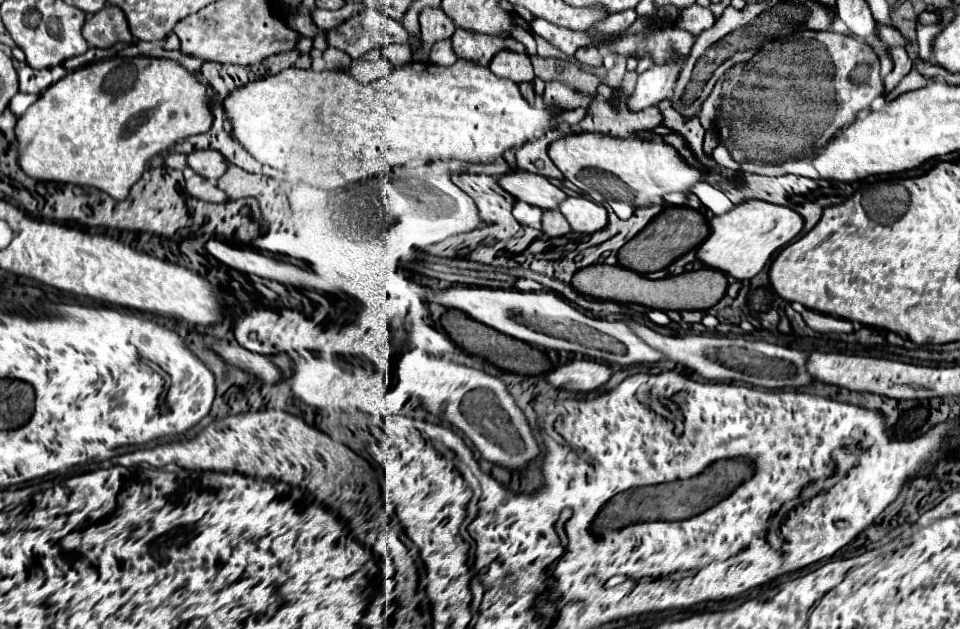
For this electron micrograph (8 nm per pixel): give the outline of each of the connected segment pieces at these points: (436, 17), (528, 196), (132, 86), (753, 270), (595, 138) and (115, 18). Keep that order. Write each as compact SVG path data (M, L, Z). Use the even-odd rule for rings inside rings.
M431 7L421 9L419 25L421 25L421 39L425 45L433 45L441 39L449 39L455 33L455 25L453 21L449 21L443 9L431 9Z
M527 171L507 173L507 175L499 177L497 183L503 191L507 191L517 201L525 201L525 203L539 207L543 211L557 209L559 203L567 197L559 187L551 185L545 177L535 175L535 173L527 173Z
M153 57L109 59L83 65L61 81L45 89L39 99L17 119L17 163L25 175L37 181L89 185L123 201L133 183L143 175L153 155L183 141L189 135L205 133L211 125L209 113L211 89L193 73L173 61L153 61Z
M745 201L735 205L731 211L709 219L709 237L697 247L695 255L701 263L711 269L723 271L739 281L755 277L771 255L789 243L801 231L803 217L789 207L769 205L765 201Z
M577 133L577 135L567 135L561 137L557 141L553 141L549 145L549 157L551 161L559 167L559 171L563 173L563 177L567 181L571 181L577 189L581 191L597 191L597 171L601 173L609 173L613 177L617 177L637 199L637 205L651 205L651 201L659 201L663 199L665 193L691 193L691 185L695 185L697 181L707 181L709 175L705 171L693 169L689 167L677 153L673 147L665 145L663 141L647 141L647 139L637 139L637 137L611 137L605 133Z
M105 5L99 13L95 13L83 27L83 37L89 47L107 49L115 43L131 43L131 33L127 19L121 9L113 5Z

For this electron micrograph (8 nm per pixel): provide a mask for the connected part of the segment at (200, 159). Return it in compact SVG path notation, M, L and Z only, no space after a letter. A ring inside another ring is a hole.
M193 151L187 155L187 165L201 177L217 181L225 173L227 163L217 151Z

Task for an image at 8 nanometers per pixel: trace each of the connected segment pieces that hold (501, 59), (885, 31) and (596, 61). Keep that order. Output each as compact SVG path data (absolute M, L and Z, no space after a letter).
M499 51L493 59L489 69L499 75L499 77L507 77L515 83L531 83L535 79L533 75L533 67L531 67L531 59L527 55L517 55L511 51Z
M879 25L879 37L885 45L893 47L893 45L899 45L899 47L905 47L907 45L907 39L895 29L895 27L883 27Z
M577 49L575 57L583 63L583 65L589 65L589 67L601 67L603 65L603 57L597 49Z

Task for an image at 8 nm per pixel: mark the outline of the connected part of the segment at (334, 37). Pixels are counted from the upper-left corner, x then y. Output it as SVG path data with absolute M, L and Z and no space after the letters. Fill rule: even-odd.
M365 9L339 27L327 31L327 43L335 49L345 51L353 61L357 61L365 51L373 47L407 41L409 39L403 25L377 9Z

